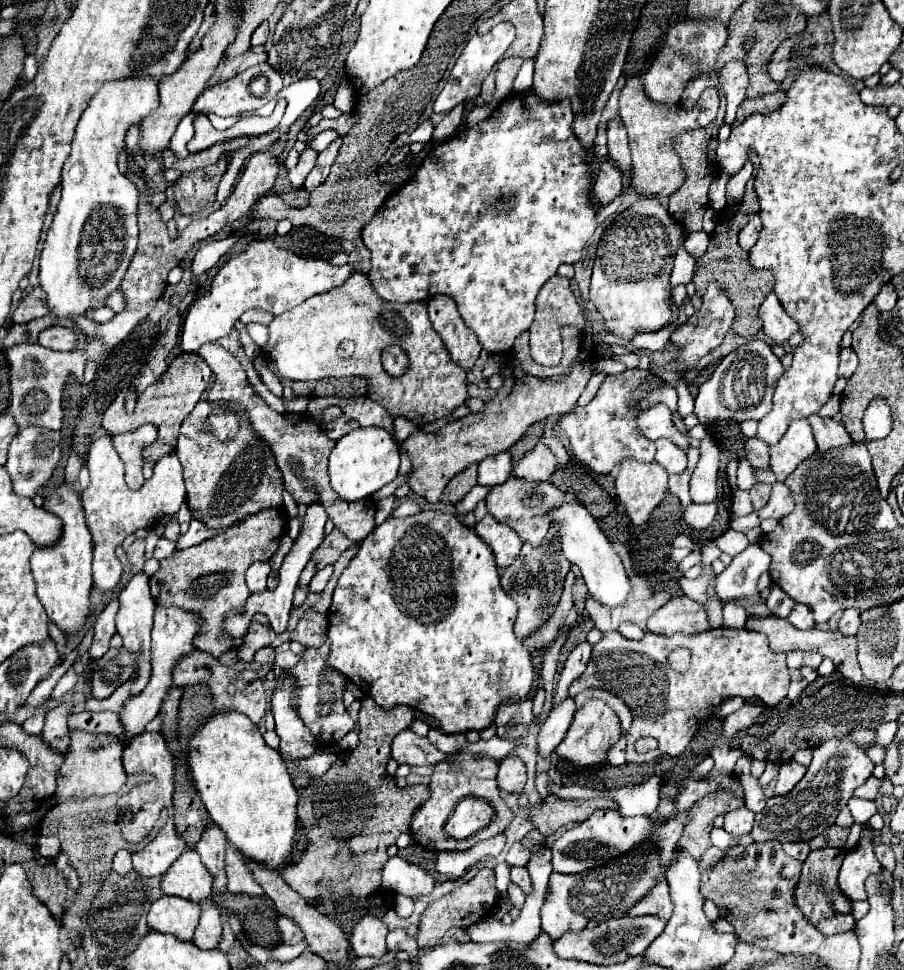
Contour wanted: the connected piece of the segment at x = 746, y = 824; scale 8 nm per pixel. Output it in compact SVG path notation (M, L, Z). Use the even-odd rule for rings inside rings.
M747 807L729 811L729 813L725 813L723 829L725 829L727 833L731 833L733 837L735 837L735 835L745 835L745 833L749 833L749 829L753 827L753 817L755 817L753 811L749 811Z

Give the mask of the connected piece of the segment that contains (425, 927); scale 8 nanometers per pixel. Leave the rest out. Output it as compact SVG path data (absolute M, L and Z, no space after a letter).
M485 867L467 883L455 887L451 893L443 895L441 899L429 903L429 907L421 913L421 921L419 921L419 933L417 933L419 949L429 949L435 943L439 943L439 937L451 927L469 927L475 921L483 919L489 913L489 907L493 905L493 891L495 891L495 875L493 869Z

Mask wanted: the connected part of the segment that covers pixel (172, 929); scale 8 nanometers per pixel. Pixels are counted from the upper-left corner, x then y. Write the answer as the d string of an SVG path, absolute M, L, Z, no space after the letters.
M163 895L151 905L147 923L149 929L155 929L159 933L171 933L181 941L191 941L195 927L199 923L199 915L201 915L199 903Z

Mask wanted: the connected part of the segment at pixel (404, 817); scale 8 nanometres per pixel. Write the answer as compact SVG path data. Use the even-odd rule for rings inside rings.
M363 697L359 711L359 745L337 757L327 775L313 779L317 781L313 787L309 783L307 787L297 789L297 815L309 845L297 863L283 867L279 873L303 899L319 899L321 895L329 895L331 899L347 895L367 897L379 889L379 869L390 858L385 849L393 845L399 833L409 829L411 813L417 809L417 803L429 797L427 785L407 785L397 789L395 779L389 777L385 769L391 757L389 749L393 737L407 729L413 717L411 707L397 705L393 709L383 709L375 705L371 697ZM341 847L357 853L361 865L341 865L335 859L335 851Z

